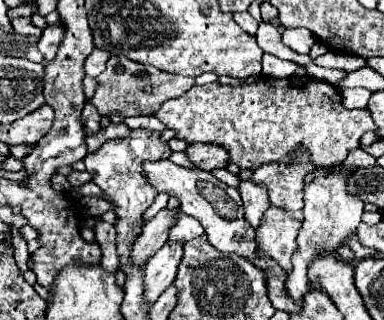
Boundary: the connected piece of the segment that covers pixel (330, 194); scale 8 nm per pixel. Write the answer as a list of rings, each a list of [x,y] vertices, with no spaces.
[[[347,172],[329,174],[329,176],[315,178],[311,184],[305,186],[305,198],[303,198],[305,218],[303,218],[303,226],[297,236],[299,246],[297,246],[297,252],[293,254],[293,272],[287,276],[287,282],[285,282],[285,290],[289,298],[295,298],[295,302],[299,302],[309,288],[309,278],[307,278],[309,262],[315,258],[321,258],[323,254],[337,250],[341,242],[345,242],[351,234],[355,234],[357,226],[361,224],[365,204],[359,198],[347,194],[345,180],[347,180]]]

